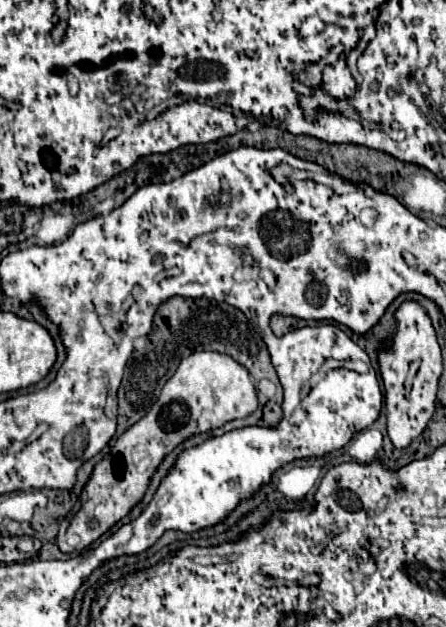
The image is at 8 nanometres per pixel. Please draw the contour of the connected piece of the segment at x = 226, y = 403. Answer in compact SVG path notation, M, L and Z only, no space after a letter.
M193 353L185 361L181 361L181 369L165 383L159 401L153 409L133 425L133 429L125 431L109 457L95 465L93 475L83 489L81 507L69 519L63 521L59 535L59 547L65 553L89 549L101 535L105 535L115 523L131 513L131 509L145 497L153 471L159 469L163 459L181 443L191 439L193 435L201 435L213 429L223 427L233 419L243 419L257 411L257 391L245 369L237 365L231 357L221 353Z

